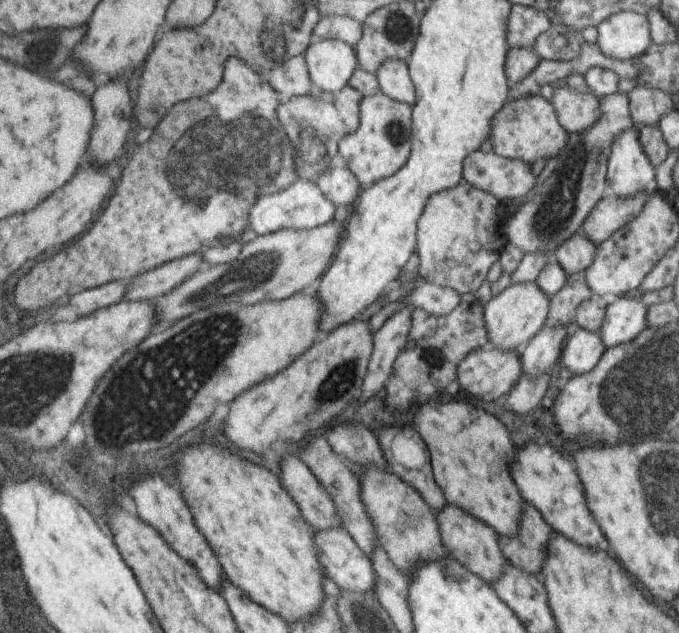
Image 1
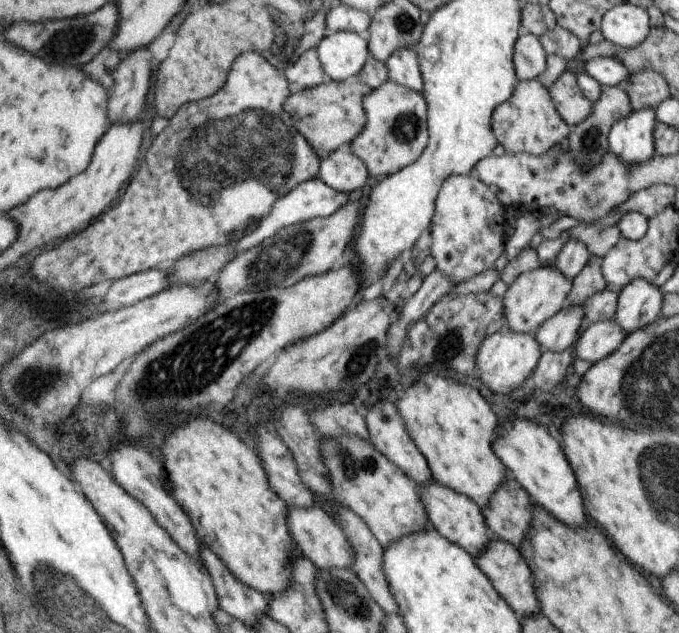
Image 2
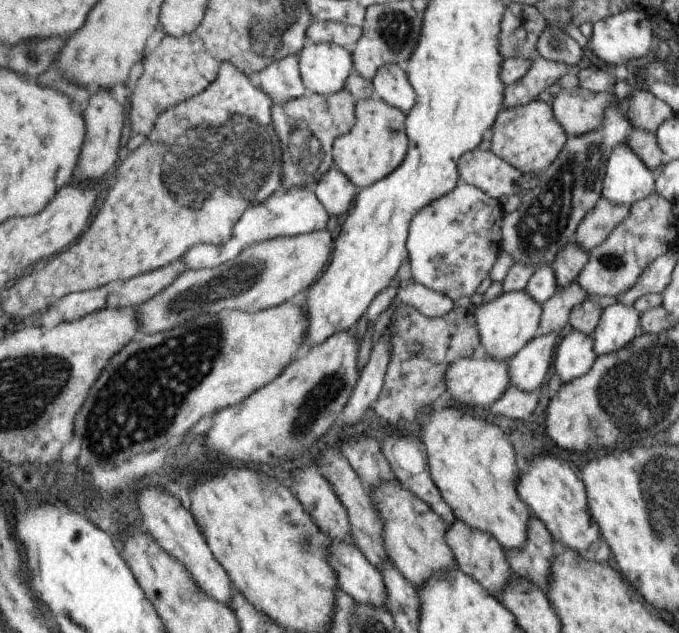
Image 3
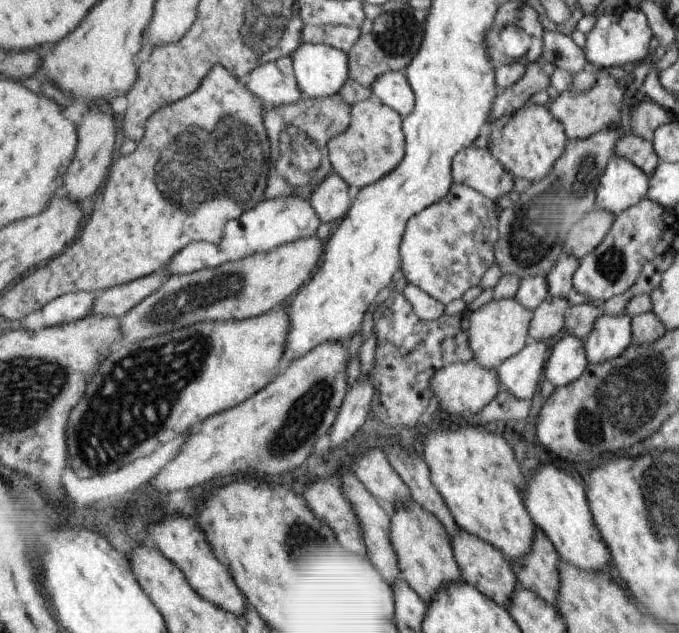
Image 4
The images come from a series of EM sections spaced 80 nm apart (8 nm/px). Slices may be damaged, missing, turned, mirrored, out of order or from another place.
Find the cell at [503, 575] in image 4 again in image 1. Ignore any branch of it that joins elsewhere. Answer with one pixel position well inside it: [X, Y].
[474, 545]

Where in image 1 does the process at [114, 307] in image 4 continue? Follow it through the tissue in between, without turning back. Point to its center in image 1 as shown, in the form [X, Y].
[159, 282]

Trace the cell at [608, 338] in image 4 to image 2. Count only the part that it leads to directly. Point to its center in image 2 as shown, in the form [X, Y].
[639, 304]

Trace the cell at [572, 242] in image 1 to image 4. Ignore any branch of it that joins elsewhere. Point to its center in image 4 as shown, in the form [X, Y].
[559, 279]

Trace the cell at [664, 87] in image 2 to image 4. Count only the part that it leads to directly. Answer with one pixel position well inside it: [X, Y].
[646, 116]

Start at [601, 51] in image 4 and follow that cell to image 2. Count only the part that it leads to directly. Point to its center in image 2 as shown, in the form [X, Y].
[626, 25]

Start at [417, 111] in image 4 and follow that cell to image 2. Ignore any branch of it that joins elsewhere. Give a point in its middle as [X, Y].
[467, 52]

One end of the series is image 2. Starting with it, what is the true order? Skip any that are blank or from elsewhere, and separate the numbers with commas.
2, 1, 3, 4

